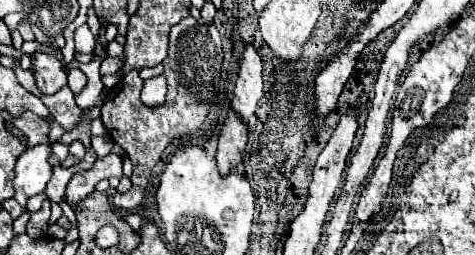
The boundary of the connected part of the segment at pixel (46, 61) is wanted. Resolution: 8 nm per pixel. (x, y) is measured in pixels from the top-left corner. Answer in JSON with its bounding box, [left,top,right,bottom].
[31,49,67,95]

